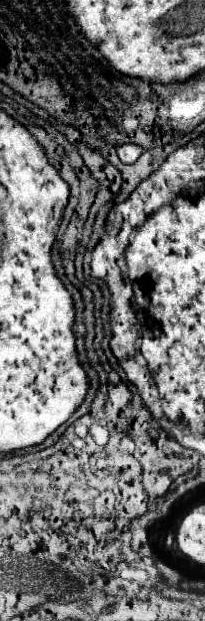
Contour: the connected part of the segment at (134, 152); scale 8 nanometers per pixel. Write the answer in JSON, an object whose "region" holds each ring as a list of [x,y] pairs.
{"region":[[[123,144],[123,146],[119,146],[119,150],[117,150],[119,160],[121,160],[123,164],[135,164],[137,158],[141,156],[141,152],[143,152],[143,148],[139,148],[139,146],[135,146],[135,144]]]}

